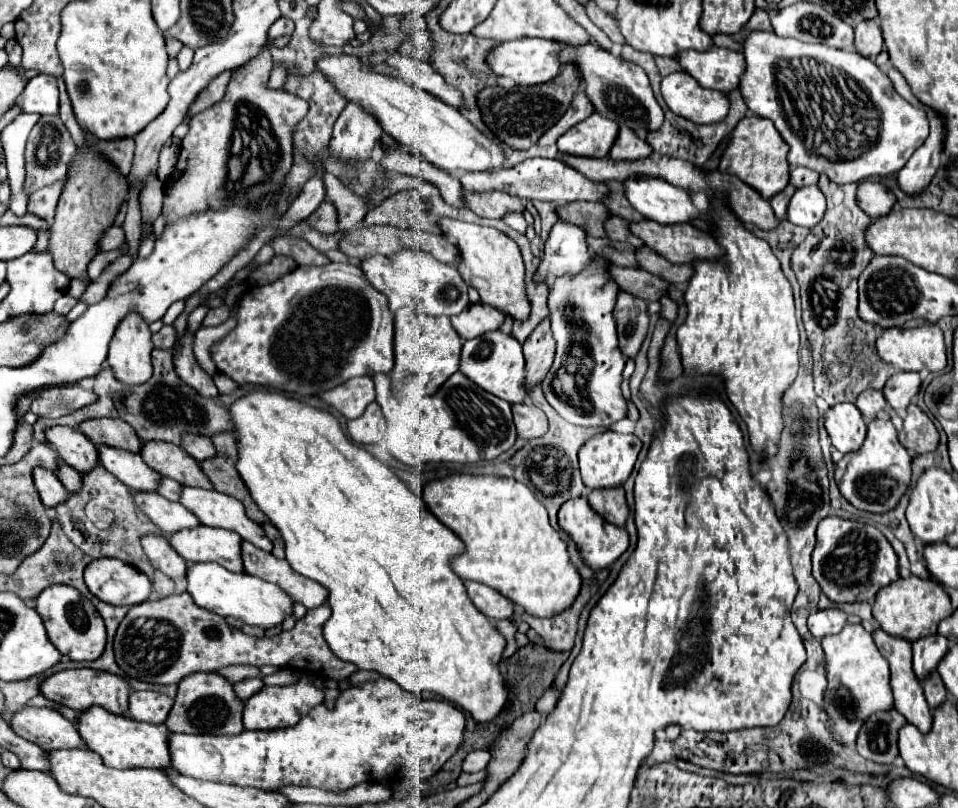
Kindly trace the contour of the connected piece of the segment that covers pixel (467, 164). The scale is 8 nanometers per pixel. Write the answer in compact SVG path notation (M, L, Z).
M351 55L337 57L321 57L317 63L319 71L331 77L339 93L347 101L359 101L371 115L375 115L383 127L383 131L393 137L403 149L413 155L425 159L427 163L451 173L455 169L463 171L493 171L503 167L503 147L483 135L477 127L473 127L457 109L445 105L437 97L419 91L403 79L379 75L371 71L367 63Z

